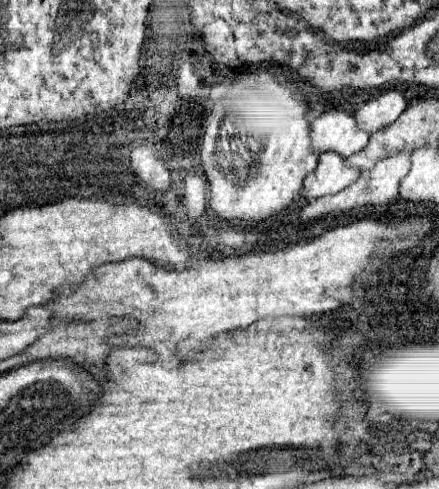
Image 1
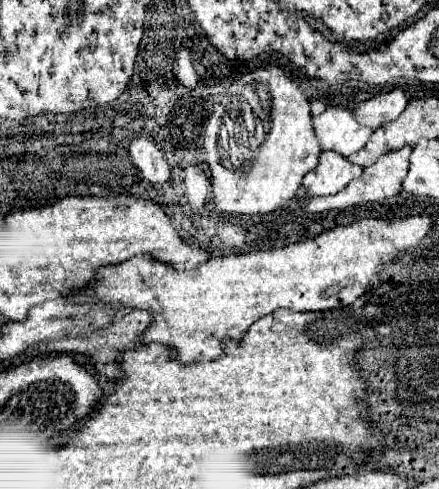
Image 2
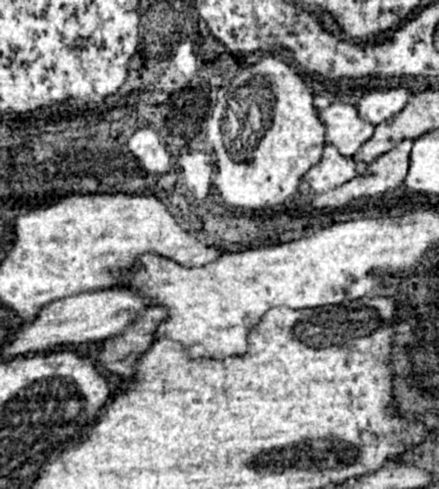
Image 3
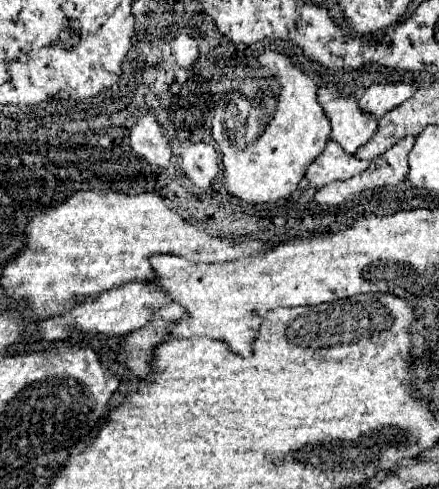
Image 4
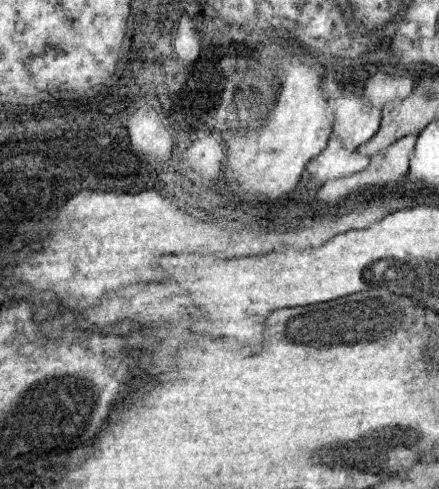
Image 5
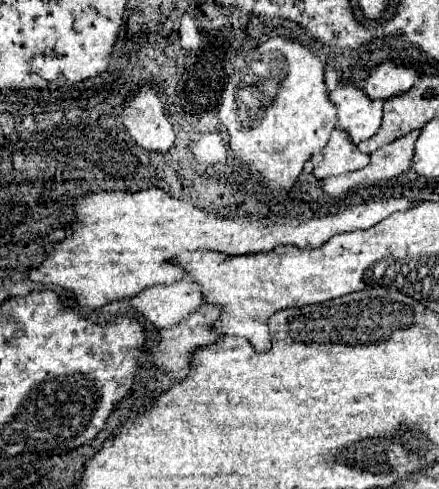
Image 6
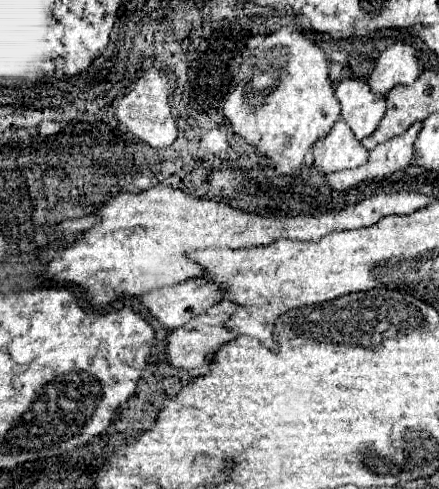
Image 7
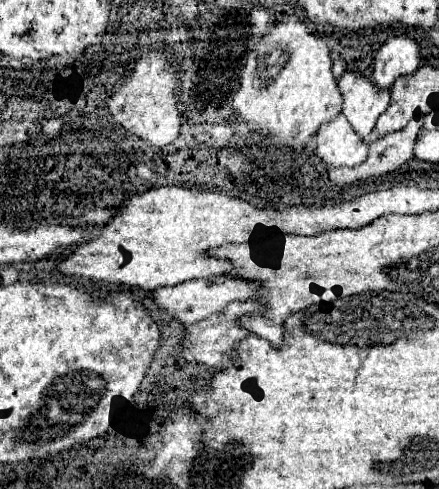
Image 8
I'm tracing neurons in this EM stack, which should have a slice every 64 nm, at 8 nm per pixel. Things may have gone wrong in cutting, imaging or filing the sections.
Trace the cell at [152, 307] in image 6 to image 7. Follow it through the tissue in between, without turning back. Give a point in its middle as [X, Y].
[175, 306]

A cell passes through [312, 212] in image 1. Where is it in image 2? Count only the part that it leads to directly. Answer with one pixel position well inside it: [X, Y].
[383, 180]

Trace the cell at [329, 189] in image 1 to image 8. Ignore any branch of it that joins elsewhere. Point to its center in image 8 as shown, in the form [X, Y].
[337, 144]

